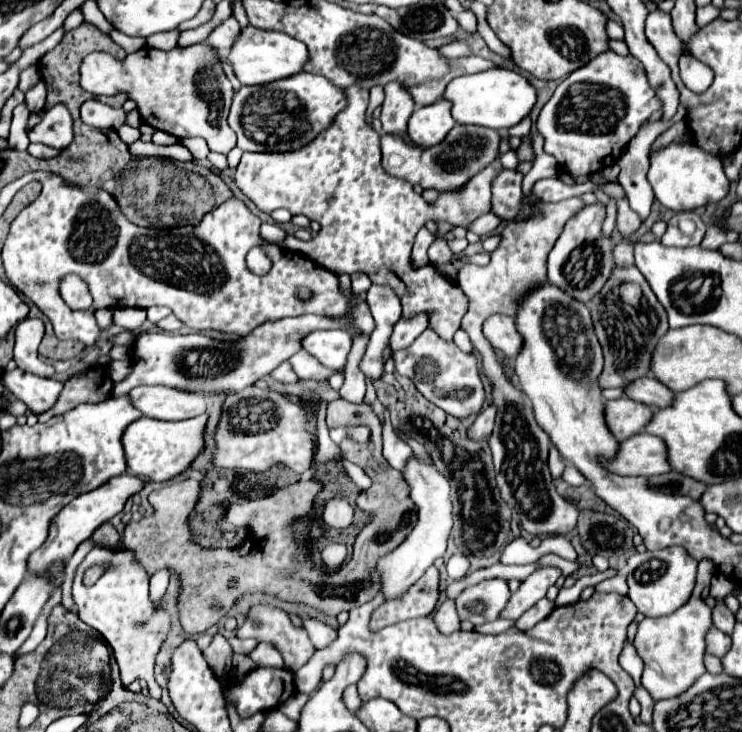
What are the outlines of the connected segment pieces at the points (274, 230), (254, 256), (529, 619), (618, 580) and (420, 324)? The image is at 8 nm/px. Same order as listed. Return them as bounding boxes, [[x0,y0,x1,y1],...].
[[260,223,286,245],[246,247,272,275],[520,599,556,631],[596,573,628,595],[390,313,430,351]]

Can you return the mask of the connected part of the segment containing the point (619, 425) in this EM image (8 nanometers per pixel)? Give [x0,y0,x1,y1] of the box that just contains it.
[604,397,652,441]

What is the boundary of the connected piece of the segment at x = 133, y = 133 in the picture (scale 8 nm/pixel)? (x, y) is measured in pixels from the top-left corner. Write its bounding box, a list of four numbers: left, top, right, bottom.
[118,125,140,145]

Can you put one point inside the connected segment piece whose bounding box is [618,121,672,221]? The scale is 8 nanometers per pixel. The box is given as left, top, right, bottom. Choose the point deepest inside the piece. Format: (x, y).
(634, 163)

